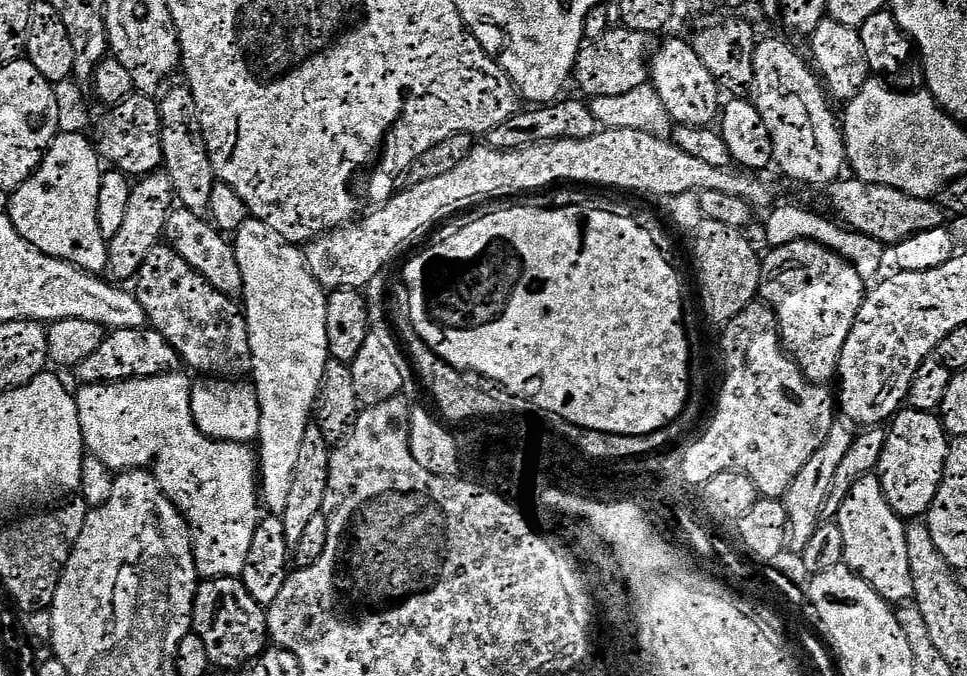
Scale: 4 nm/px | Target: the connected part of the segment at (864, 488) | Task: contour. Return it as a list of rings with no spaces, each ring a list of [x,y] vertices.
[[[875,474],[860,476],[852,484],[852,489],[844,496],[840,509],[834,515],[834,523],[840,528],[842,534],[842,546],[844,547],[843,563],[857,572],[874,591],[889,602],[904,600],[913,595],[912,591],[912,567],[910,566],[910,554],[908,553],[908,534],[905,521],[886,502],[884,491],[880,485],[880,477]]]

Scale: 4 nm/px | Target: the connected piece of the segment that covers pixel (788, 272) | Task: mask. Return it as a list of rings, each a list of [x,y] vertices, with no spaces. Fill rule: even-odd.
[[[794,240],[785,244],[777,243],[776,249],[760,262],[759,299],[776,314],[776,327],[785,352],[795,360],[808,380],[831,381],[836,374],[836,362],[842,346],[856,321],[858,310],[866,295],[866,280],[838,254],[815,244],[812,240]]]

